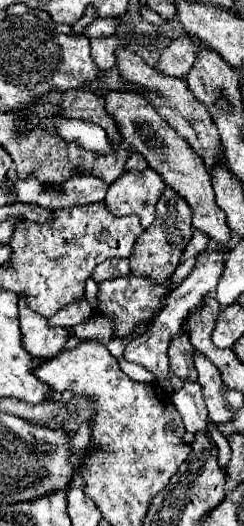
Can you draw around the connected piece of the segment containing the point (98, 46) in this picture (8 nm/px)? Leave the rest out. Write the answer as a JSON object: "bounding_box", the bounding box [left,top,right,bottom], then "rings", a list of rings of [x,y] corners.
{"bounding_box":[91,36,131,70],"rings":[[[111,36],[111,38],[91,40],[91,58],[101,70],[109,70],[117,64],[115,50],[119,50],[119,48],[131,48],[131,44],[127,44],[125,36]]]}

